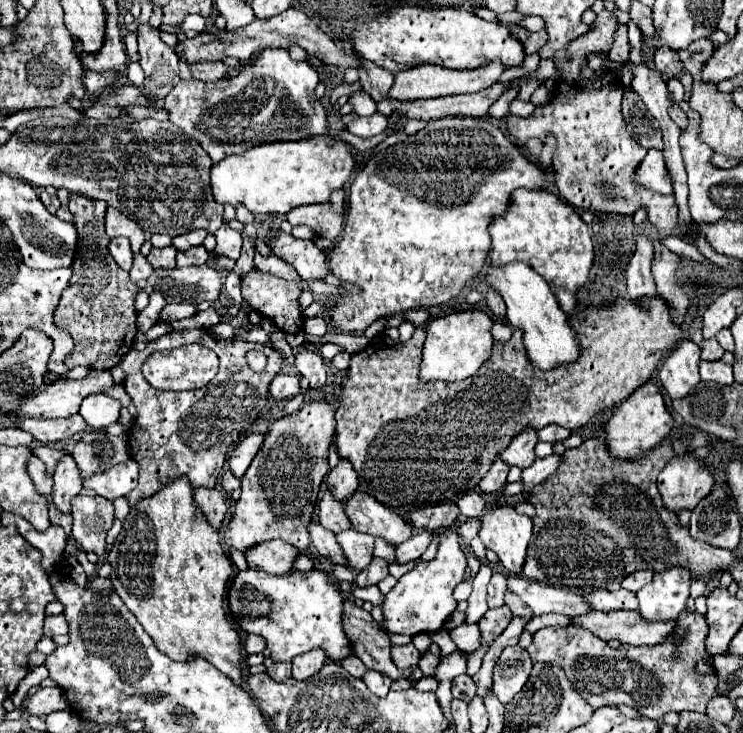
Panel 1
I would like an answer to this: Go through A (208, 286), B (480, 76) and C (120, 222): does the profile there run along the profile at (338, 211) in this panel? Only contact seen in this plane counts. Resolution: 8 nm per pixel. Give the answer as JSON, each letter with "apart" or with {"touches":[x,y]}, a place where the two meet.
{"A":"apart","B":"apart","C":"apart"}

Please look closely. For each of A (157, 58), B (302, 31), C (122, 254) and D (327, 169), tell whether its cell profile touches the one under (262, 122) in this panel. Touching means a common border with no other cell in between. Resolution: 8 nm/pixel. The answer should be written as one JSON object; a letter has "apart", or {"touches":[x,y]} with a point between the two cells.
{"A":{"touches":[171,90]},"B":{"touches":[262,51]},"C":"apart","D":{"touches":[270,142]}}

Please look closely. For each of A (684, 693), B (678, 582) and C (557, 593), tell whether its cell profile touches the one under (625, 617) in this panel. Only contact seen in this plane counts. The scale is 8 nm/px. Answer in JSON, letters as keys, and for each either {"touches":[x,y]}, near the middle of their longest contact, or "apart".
{"A":{"touches":[652,644]},"B":{"touches":[653,621]},"C":{"touches":[582,613]}}

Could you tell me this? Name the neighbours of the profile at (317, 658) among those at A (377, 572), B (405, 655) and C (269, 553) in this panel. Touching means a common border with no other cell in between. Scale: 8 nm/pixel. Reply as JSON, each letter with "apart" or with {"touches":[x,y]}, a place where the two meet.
{"A":"apart","B":"apart","C":"apart"}

